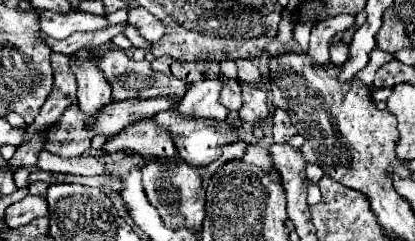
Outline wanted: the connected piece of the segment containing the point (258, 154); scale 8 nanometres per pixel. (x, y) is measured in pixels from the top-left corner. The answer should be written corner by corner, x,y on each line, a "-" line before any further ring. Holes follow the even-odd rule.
252,145
250,151
244,155
244,161
246,161
246,163
258,165
260,169
270,169
270,167
274,167
274,165
272,165
272,159
270,159
270,153
268,153
266,149
-
250,151
252,151
252,153
250,153

